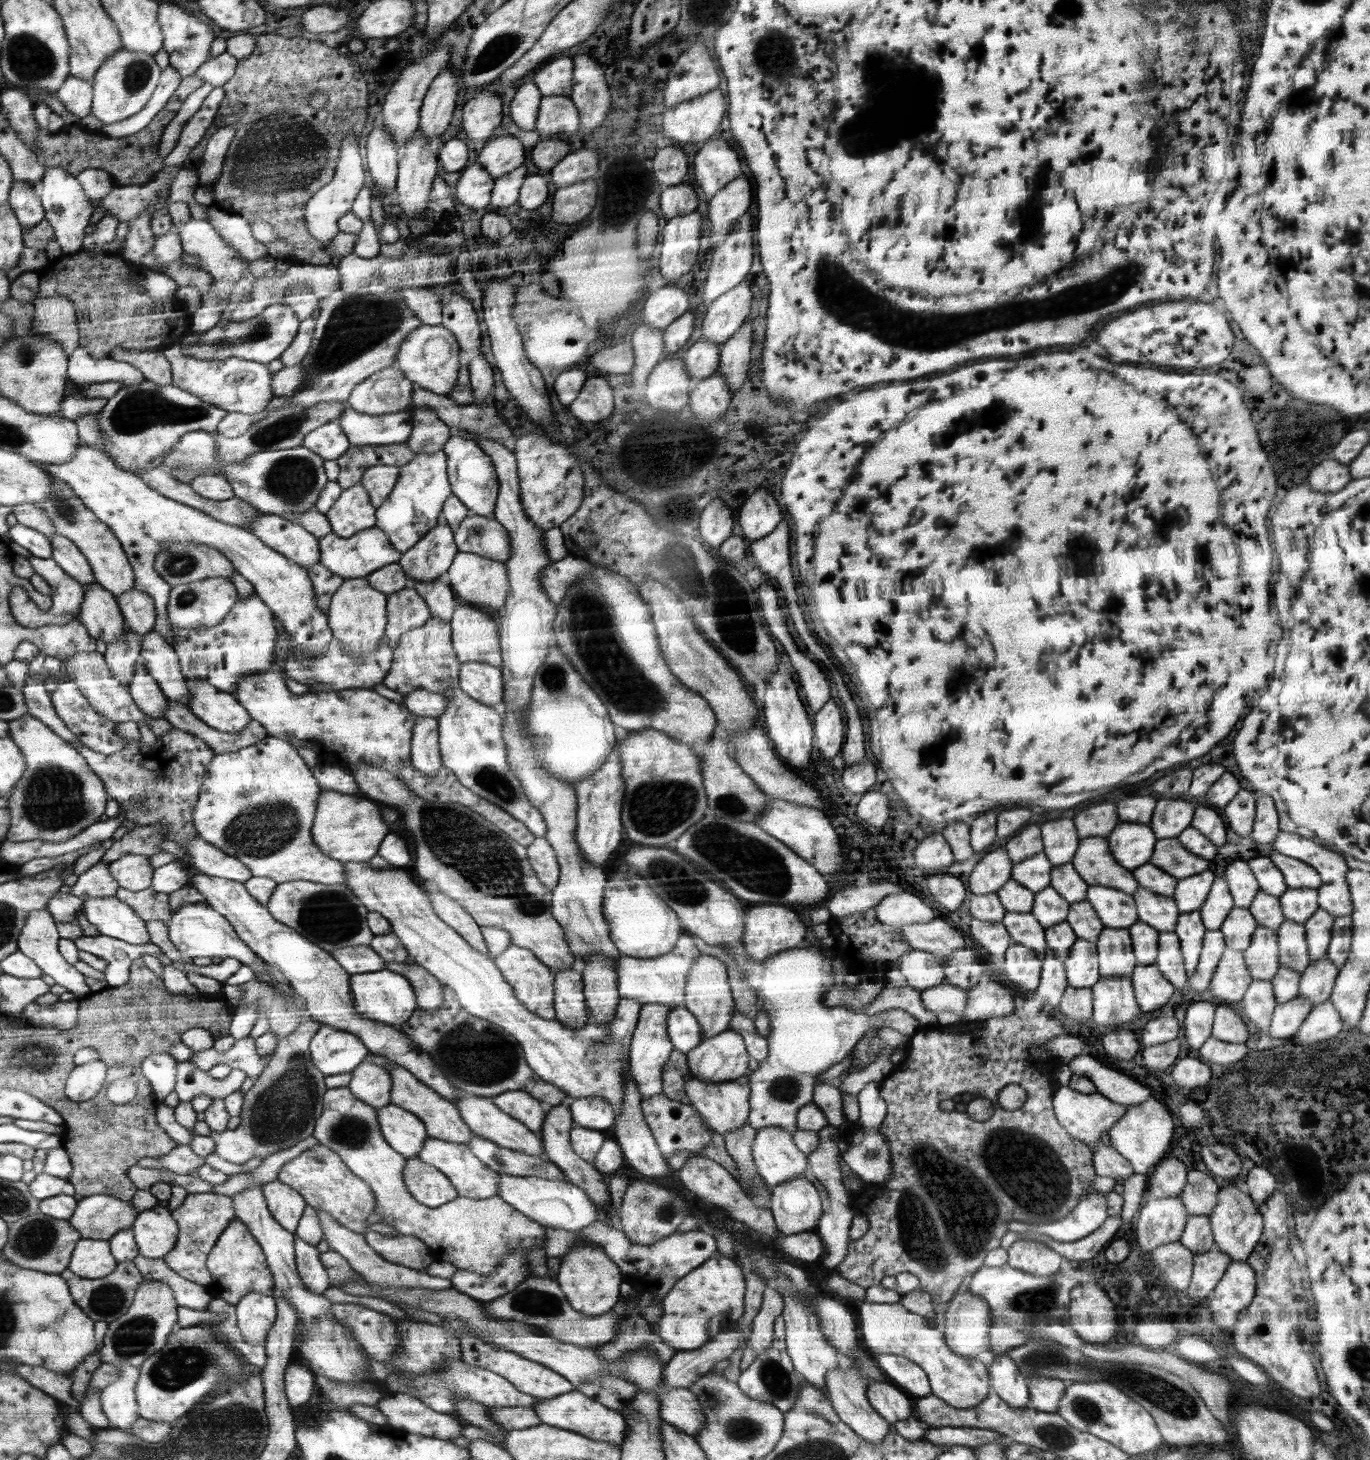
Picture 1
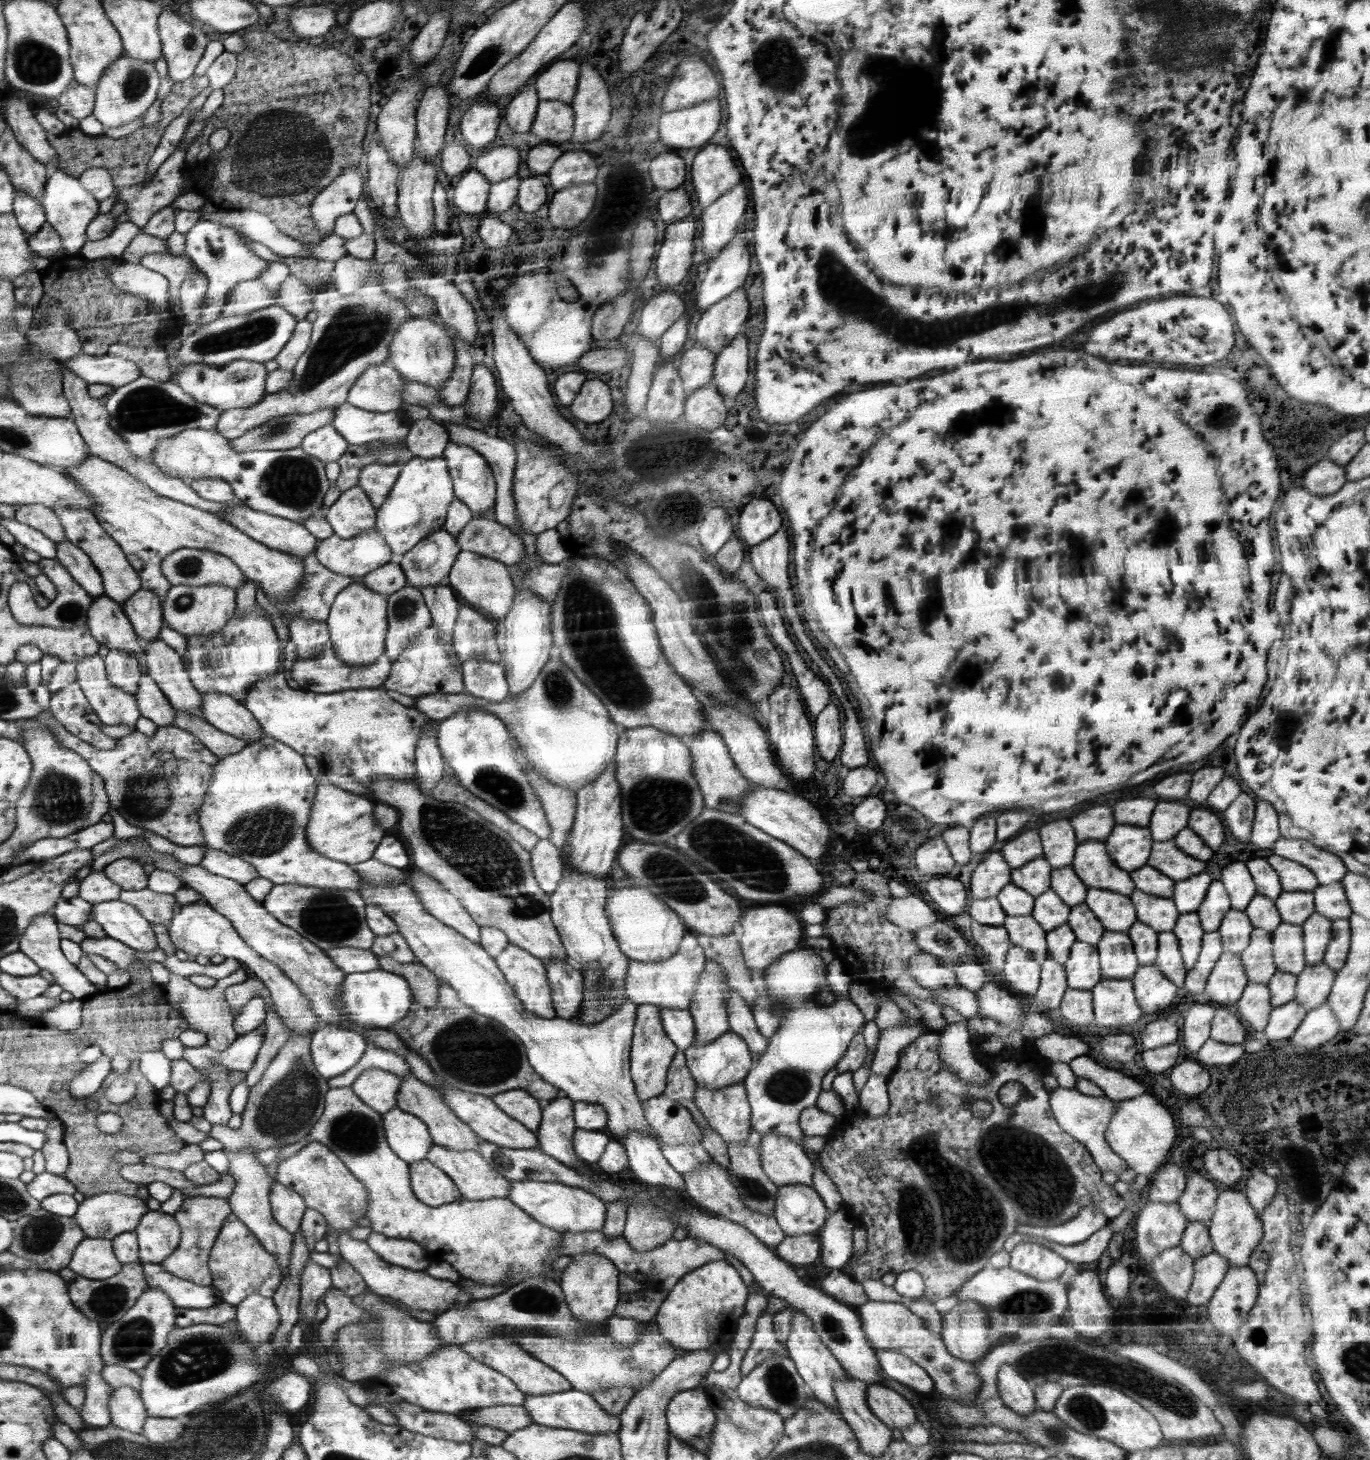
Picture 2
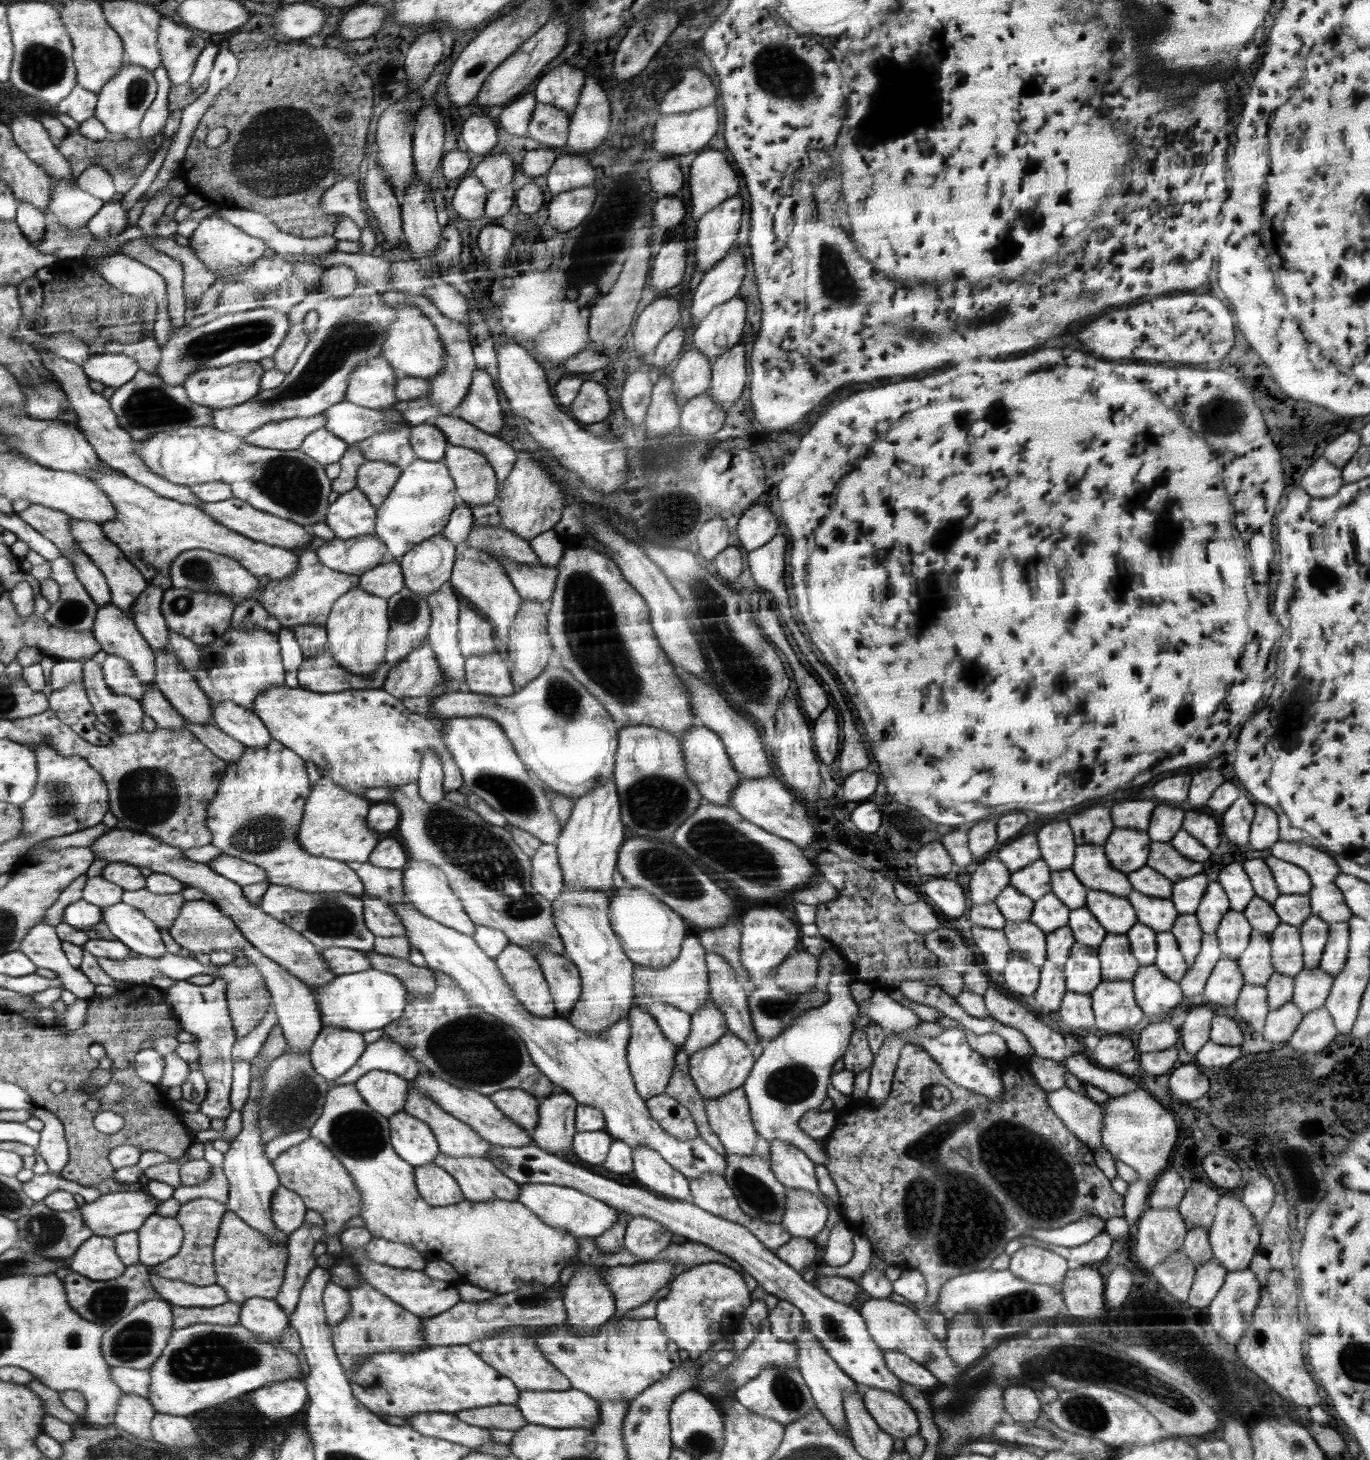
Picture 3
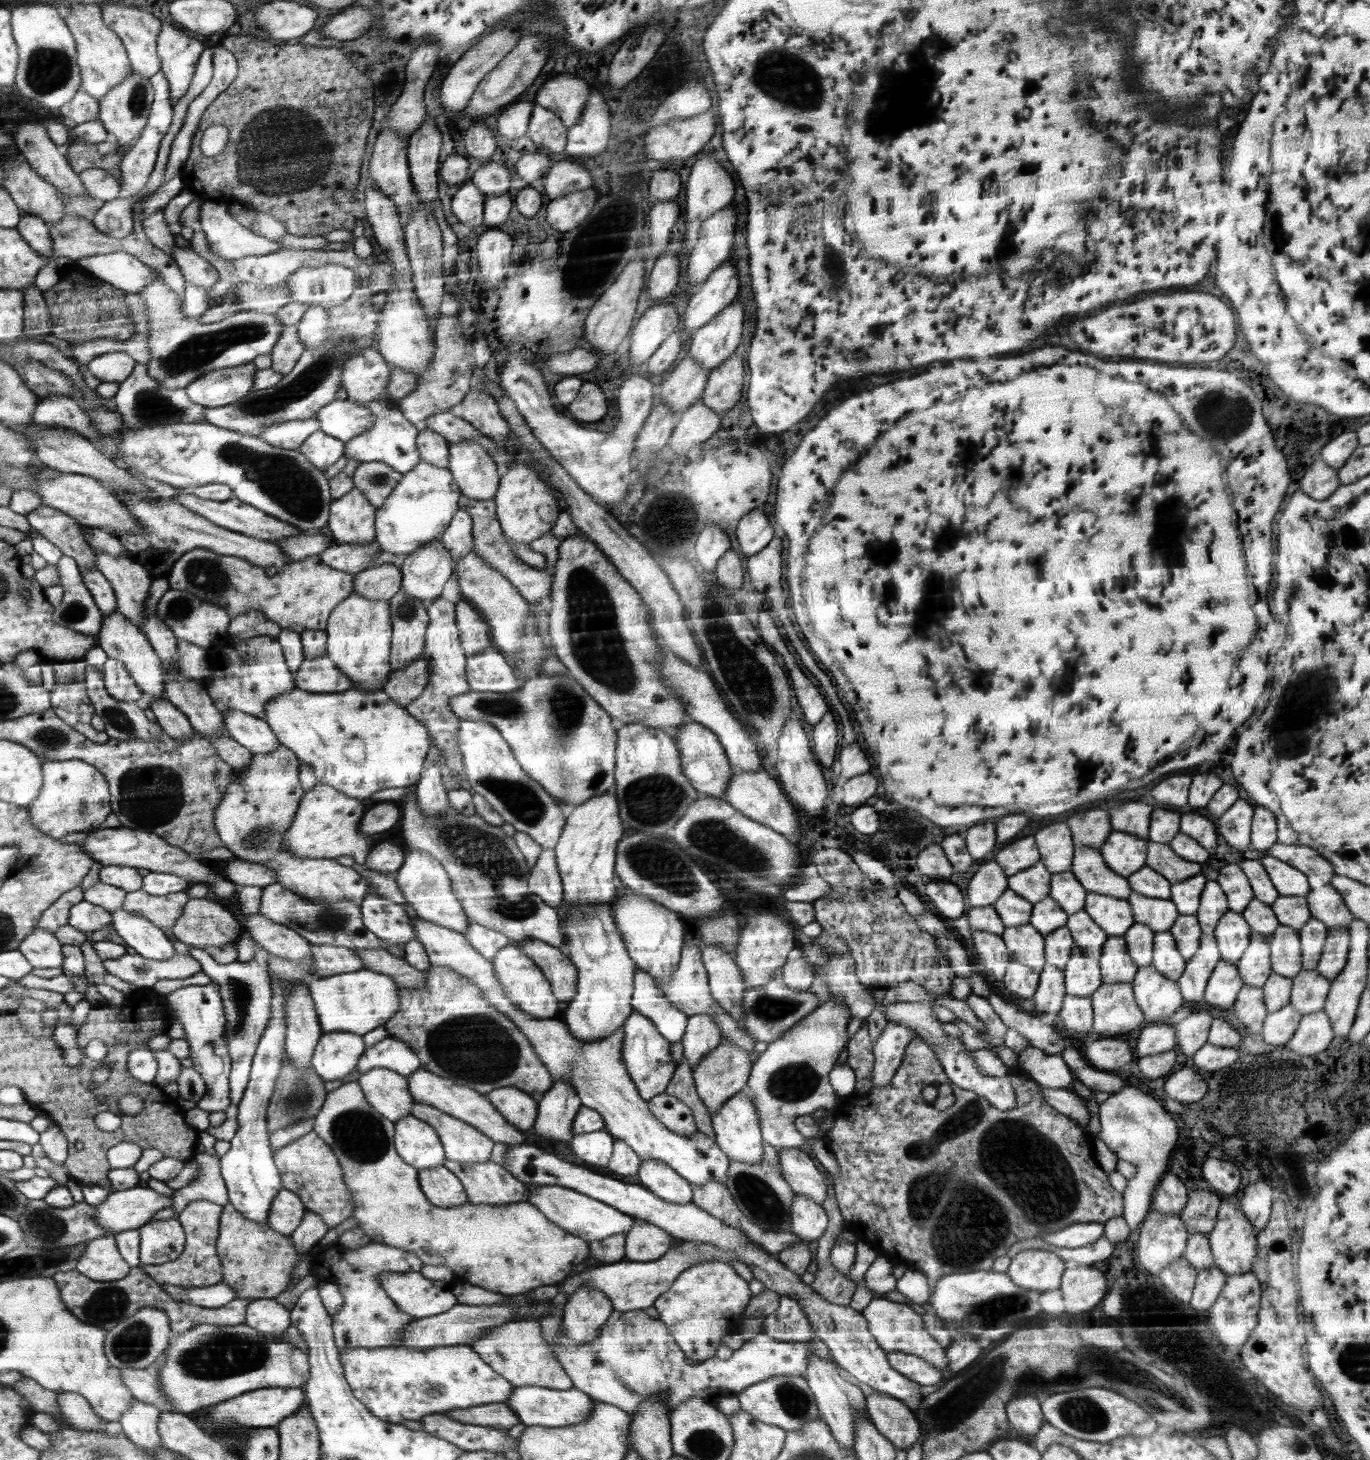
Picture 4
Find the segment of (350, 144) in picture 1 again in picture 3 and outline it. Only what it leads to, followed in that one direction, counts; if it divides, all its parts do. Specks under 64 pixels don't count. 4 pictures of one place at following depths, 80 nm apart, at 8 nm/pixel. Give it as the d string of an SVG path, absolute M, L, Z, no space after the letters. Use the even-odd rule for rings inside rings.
M354 177L343 178L324 192L319 207L324 214L349 216L362 231L362 228L366 226L368 216L360 204L358 186L358 180Z

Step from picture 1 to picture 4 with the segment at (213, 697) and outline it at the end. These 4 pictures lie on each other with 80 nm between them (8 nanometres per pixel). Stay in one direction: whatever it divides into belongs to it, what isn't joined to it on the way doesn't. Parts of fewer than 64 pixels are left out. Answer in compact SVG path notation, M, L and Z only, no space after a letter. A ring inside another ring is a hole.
M230 710L224 716L227 730L231 732L230 737L252 754L270 754L280 748L282 742L271 726L260 717L250 716L240 710Z

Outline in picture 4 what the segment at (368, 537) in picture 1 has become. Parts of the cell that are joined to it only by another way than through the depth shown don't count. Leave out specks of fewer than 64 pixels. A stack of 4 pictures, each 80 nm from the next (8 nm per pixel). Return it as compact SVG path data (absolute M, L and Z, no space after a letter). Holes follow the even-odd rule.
M375 540L372 543L338 542L333 545L326 548L319 557L330 568L353 575L371 567L378 555L383 552Z

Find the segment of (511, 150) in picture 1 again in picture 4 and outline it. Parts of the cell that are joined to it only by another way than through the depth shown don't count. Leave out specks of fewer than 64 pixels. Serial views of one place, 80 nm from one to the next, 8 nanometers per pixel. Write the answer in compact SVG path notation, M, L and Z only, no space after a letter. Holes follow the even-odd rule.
M486 162L472 174L471 181L483 192L484 196L499 195L510 189L510 171L502 162Z

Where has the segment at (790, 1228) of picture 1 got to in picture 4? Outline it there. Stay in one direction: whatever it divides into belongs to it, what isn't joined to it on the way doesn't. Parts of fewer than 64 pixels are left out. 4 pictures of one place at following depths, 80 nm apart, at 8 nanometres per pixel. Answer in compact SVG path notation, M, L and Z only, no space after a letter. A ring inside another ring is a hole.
M797 1194L792 1202L790 1219L792 1219L790 1220L791 1233L805 1242L820 1238L828 1227L828 1218L822 1205L800 1194Z

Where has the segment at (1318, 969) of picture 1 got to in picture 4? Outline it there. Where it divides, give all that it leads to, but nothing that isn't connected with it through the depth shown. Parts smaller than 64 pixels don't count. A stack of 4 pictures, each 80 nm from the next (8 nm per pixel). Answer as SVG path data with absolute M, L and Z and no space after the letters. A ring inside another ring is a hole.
M1302 969L1293 977L1289 1004L1307 1015L1322 1011L1330 990L1331 980L1324 978L1316 969Z

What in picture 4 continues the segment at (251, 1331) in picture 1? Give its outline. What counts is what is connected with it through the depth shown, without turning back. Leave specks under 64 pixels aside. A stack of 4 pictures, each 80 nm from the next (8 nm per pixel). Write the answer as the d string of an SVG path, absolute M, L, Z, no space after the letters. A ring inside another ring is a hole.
M256 1299L248 1306L245 1323L264 1335L274 1334L276 1339L280 1339L278 1334L290 1328L290 1313L277 1300Z

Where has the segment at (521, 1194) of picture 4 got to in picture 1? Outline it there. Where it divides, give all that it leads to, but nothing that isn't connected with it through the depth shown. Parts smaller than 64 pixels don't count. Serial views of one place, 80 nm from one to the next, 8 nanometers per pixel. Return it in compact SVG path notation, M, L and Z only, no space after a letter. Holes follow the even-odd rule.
M428 1137L417 1157L426 1164L431 1164L440 1169L440 1172L448 1176L452 1185L455 1185L455 1188L459 1190L459 1196L472 1200L484 1200L498 1196L498 1192L500 1192L500 1174L495 1169L488 1168L471 1151L468 1144L456 1144L452 1141Z

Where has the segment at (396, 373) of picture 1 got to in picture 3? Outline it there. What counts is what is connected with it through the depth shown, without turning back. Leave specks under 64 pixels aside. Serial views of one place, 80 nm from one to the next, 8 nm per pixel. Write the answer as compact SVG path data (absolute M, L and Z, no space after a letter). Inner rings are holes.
M383 356L368 358L350 376L345 397L354 404L374 410L391 408L398 402L395 373L395 368Z

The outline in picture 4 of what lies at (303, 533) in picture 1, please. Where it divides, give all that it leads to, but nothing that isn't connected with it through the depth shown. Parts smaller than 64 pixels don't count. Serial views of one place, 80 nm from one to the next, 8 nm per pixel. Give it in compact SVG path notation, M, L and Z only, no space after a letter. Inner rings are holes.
M181 489L176 496L172 496L172 500L176 504L183 505L184 508L191 509L192 512L199 513L200 516L211 520L222 528L244 533L246 536L256 537L258 540L270 541L276 544L276 540L283 539L285 536L296 536L302 533L298 527L292 526L287 521L280 520L279 517L273 517L268 513L264 513L262 509L246 504L246 502L235 496L223 501L206 500L203 497L196 496L190 490Z

